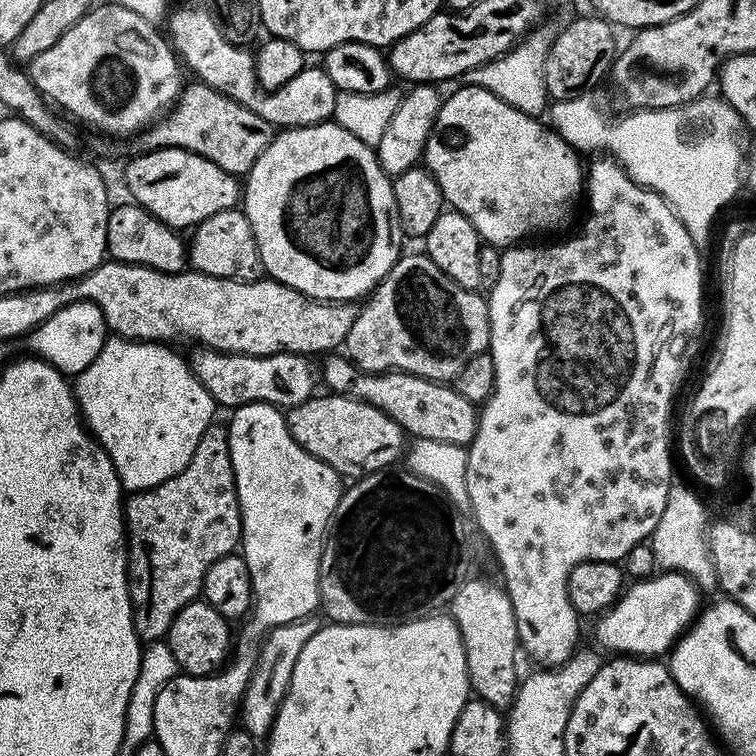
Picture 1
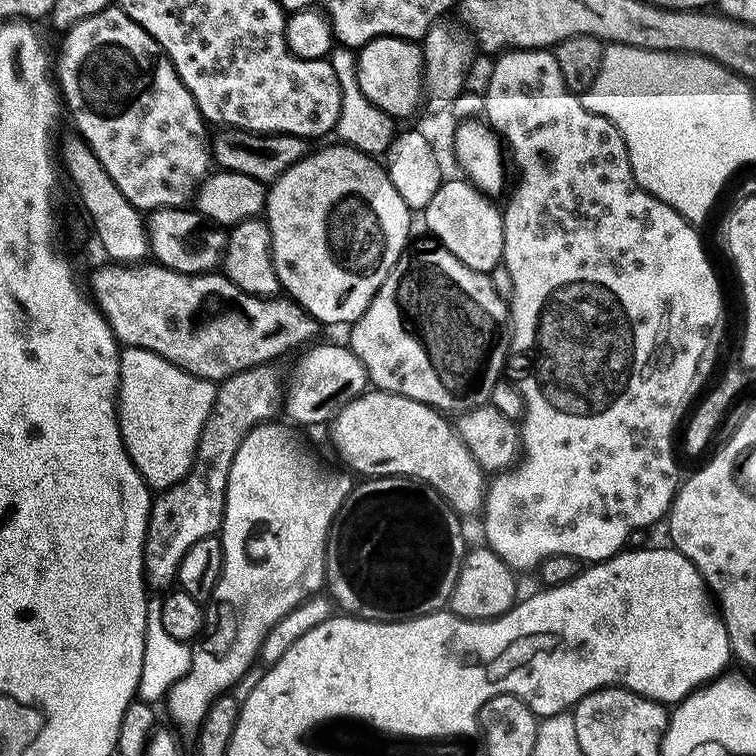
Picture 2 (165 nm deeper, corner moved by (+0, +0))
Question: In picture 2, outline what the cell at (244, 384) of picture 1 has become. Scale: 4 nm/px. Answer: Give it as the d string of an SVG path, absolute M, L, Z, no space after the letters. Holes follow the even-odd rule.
M343 343L315 344L305 347L299 353L301 356L292 368L292 377L289 380L287 377L282 392L283 411L288 411L287 419L296 426L331 421L342 406L361 396L370 384L362 362L358 362L351 348Z

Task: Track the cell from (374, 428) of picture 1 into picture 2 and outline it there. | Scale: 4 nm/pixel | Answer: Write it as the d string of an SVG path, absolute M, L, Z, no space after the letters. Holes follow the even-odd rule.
M365 390L361 396L342 406L332 417L332 444L336 447L337 454L353 468L353 473L361 472L359 475L364 478L411 476L413 480L430 485L438 495L447 500L456 513L467 518L475 512L477 515L484 507L486 473L470 454L455 427L443 419L447 420L437 409L422 402L414 402L414 398L402 398L402 394L390 394L379 390Z

